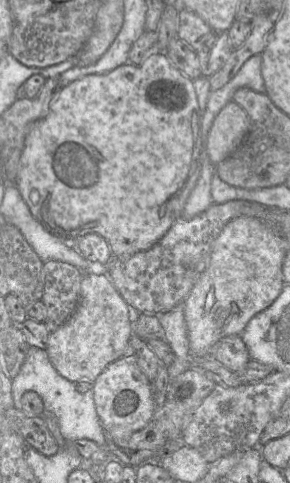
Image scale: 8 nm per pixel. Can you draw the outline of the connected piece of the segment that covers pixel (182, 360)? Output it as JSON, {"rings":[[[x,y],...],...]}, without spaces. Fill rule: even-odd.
{"rings":[[[183,304],[166,313],[155,314],[165,331],[165,342],[174,353],[173,362],[167,367],[169,380],[189,369],[189,341]]]}

